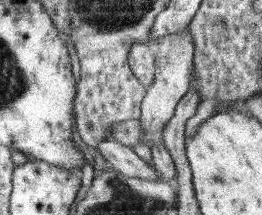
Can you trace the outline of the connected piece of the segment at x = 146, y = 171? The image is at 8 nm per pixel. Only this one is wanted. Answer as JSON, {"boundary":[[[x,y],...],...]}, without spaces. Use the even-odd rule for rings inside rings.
{"boundary":[[[108,139],[106,142],[102,142],[94,152],[103,156],[108,168],[118,171],[124,176],[147,181],[162,181],[159,180],[160,175],[153,165],[153,161],[146,163],[130,146]]]}

